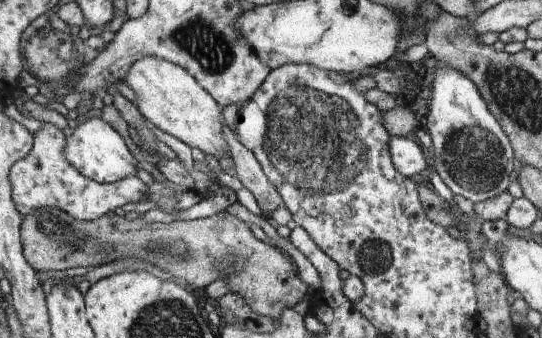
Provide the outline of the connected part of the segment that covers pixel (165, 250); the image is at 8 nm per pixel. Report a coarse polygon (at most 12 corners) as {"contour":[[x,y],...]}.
{"contour":[[35,208],[36,273],[135,257],[207,289],[225,278],[279,321],[307,291],[279,248],[227,212],[80,222]]}

